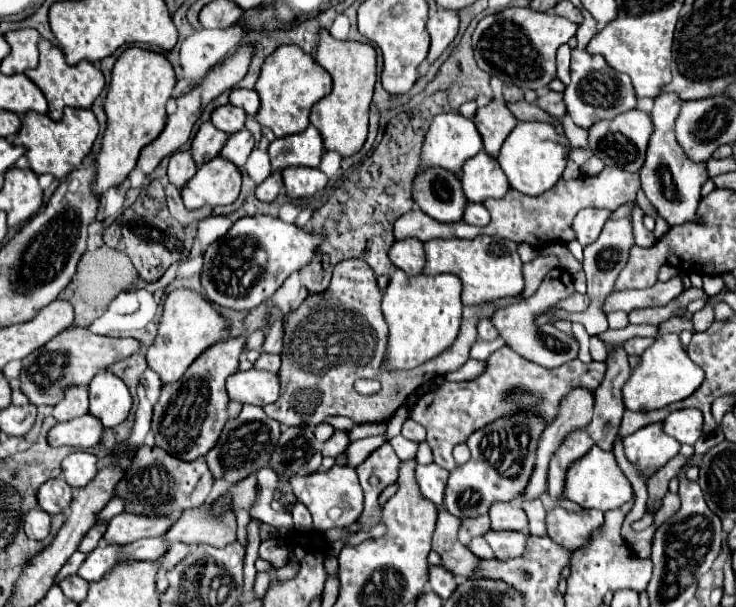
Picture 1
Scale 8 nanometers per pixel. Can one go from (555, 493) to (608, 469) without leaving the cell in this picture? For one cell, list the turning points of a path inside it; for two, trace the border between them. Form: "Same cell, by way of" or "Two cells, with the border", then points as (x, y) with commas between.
Two cells, with the border (564, 498), (568, 470), (571, 468), (571, 465), (575, 464), (575, 461), (579, 461), (581, 457), (587, 456), (587, 453), (589, 453), (594, 444)

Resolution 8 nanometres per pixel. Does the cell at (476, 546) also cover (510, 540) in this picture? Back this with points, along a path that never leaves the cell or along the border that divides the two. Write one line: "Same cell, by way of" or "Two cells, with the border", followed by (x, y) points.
Two cells, with the border (484, 536), (484, 538), (487, 540), (487, 543), (489, 543), (489, 545), (493, 548), (495, 558)

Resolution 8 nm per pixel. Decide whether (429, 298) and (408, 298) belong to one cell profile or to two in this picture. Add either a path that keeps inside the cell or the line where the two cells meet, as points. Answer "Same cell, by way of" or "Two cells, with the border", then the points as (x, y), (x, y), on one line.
Same cell, by way of (418, 297)

